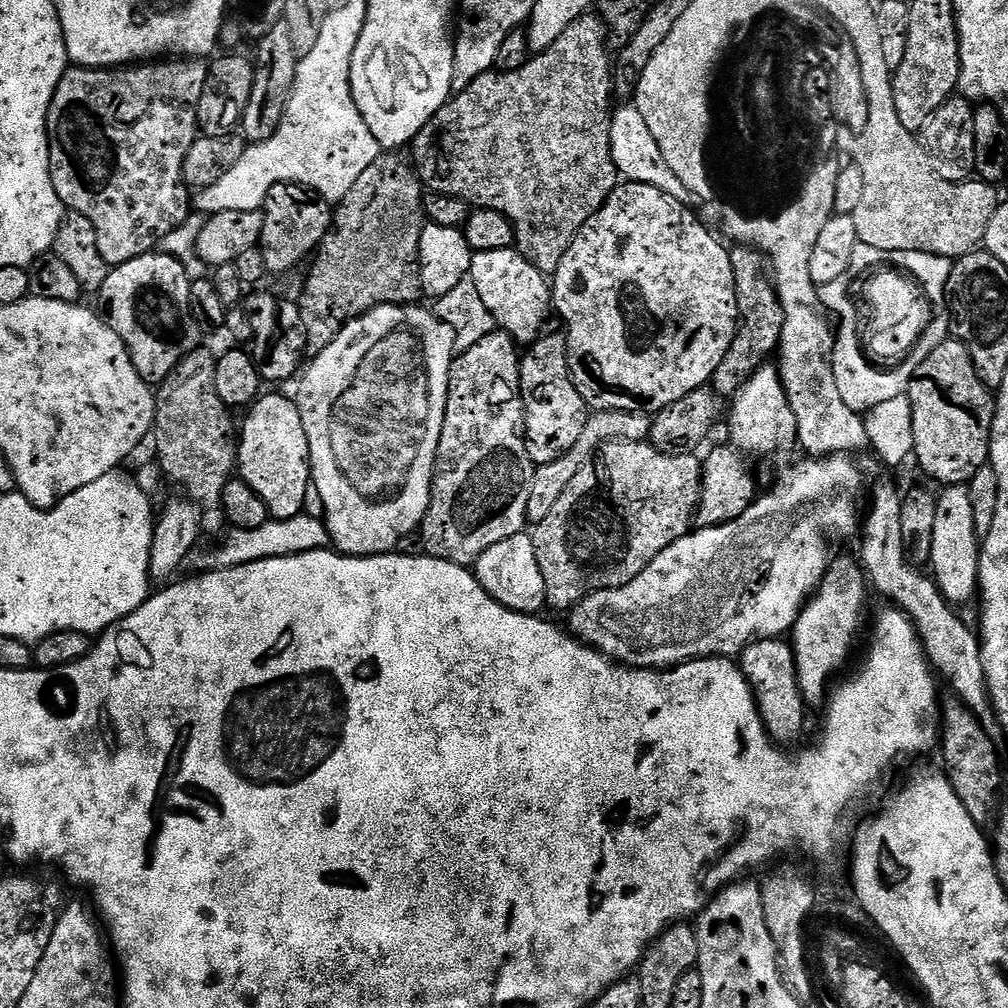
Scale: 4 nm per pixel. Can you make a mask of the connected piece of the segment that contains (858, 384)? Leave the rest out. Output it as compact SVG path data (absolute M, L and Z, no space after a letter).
M837 278L829 284L819 285L819 289L820 300L825 309L833 317L840 316L840 324L838 320L838 327L834 332L836 349L832 355L832 365L834 366L834 379L838 381L838 391L842 394L842 402L846 402L850 410L866 414L874 406L879 406L881 402L905 395L908 391L908 383L916 373L916 366L923 362L925 355L920 352L913 357L915 367L905 366L900 368L900 372L892 372L892 376L876 376L872 368L864 368L864 360L860 360L860 350L856 349L856 341L852 340L852 308L848 308L848 296L844 296L844 279Z

